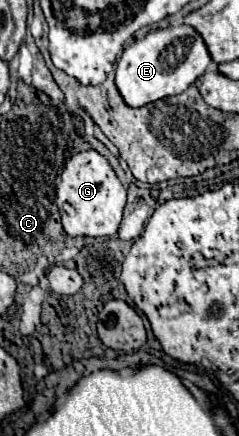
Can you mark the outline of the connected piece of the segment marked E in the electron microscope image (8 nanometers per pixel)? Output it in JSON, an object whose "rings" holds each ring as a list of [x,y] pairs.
{"rings":[[[177,24],[173,28],[151,30],[145,38],[129,44],[117,64],[115,84],[123,100],[129,106],[139,108],[165,96],[181,94],[209,68],[209,64],[211,56],[207,54],[207,46],[203,46],[199,32],[187,24]]]}

